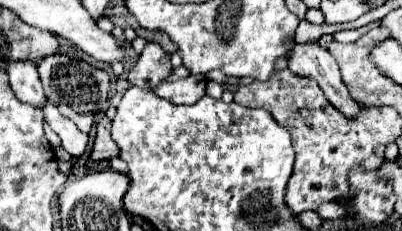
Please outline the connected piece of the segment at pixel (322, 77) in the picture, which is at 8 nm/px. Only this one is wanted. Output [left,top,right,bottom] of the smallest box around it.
[288,41,360,117]

